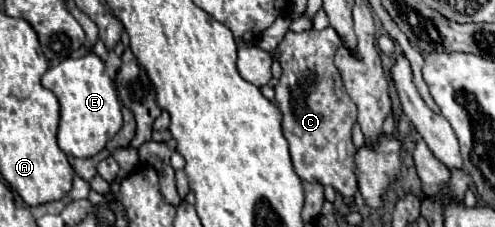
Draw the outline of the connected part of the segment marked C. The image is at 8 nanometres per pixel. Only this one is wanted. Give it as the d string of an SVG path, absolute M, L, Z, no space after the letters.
M329 25L323 31L287 31L285 39L273 51L281 63L283 75L275 87L275 105L283 113L283 135L289 141L293 169L303 181L335 187L345 201L351 201L357 191L355 147L351 131L357 121L357 107L345 93L341 75L333 65L335 51L341 47L341 37Z

